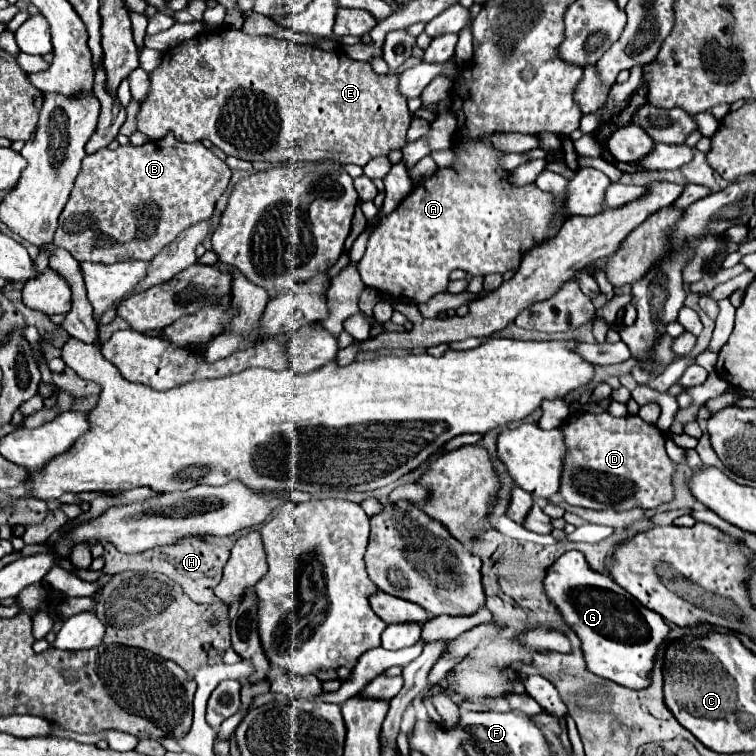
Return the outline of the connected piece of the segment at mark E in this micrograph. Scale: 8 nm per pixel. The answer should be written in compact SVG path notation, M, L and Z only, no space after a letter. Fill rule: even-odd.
M221 27L217 31L201 33L201 35L193 37L193 39L189 39L189 41L183 41L181 45L173 47L173 51L169 51L163 57L161 65L155 67L149 73L149 93L147 93L145 101L141 101L141 107L139 107L139 113L137 113L137 129L141 133L145 133L149 139L163 139L169 133L173 133L177 141L187 141L187 143L209 139L223 153L239 157L239 159L247 159L247 161L269 161L269 163L337 161L341 165L355 163L355 165L363 167L373 157L389 155L389 151L403 149L407 145L407 129L409 129L409 123L411 123L413 117L411 117L411 113L407 109L407 101L397 91L397 75L407 67L417 66L417 63L421 63L421 61L411 57L395 73L379 75L379 73L375 73L371 69L369 63L355 61L355 59L347 57L343 51L321 51L321 49L317 49L313 45L295 45L295 43L291 43L287 39L275 39L275 37L265 37L265 35L247 35L241 29Z

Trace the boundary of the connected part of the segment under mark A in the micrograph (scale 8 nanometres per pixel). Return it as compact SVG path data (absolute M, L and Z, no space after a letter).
M457 145L457 149L457 163L437 169L437 173L419 183L393 213L379 221L377 229L369 237L363 259L357 263L365 285L387 291L399 299L427 303L431 297L447 289L449 273L453 269L465 269L471 275L505 273L507 269L517 269L521 257L533 245L545 241L545 233L555 211L553 195L541 191L533 183L513 187L509 183L509 173L499 167L501 153L487 145Z

